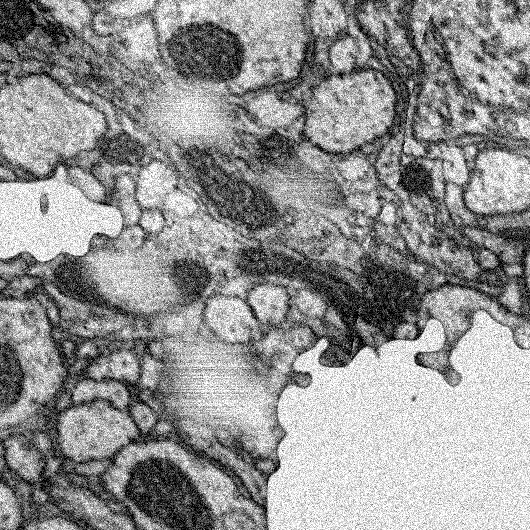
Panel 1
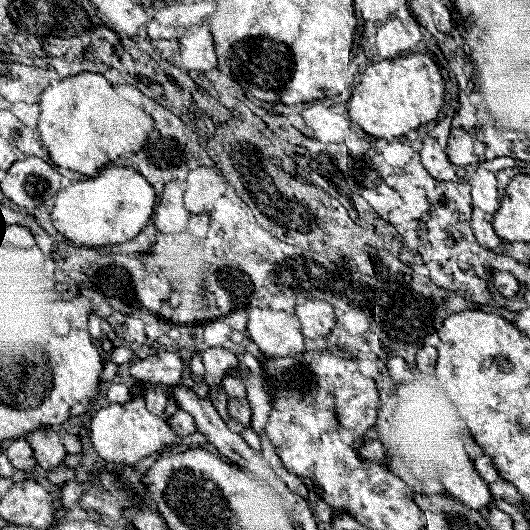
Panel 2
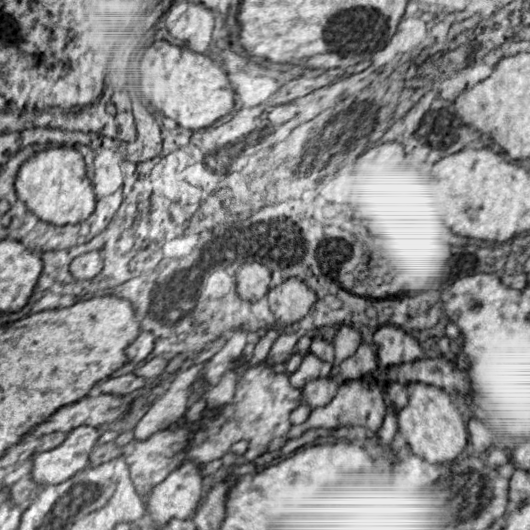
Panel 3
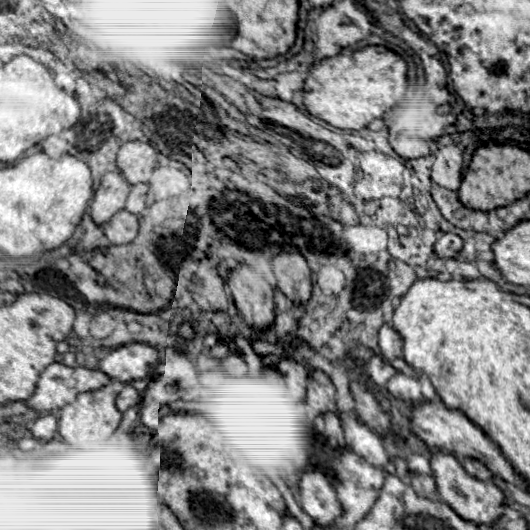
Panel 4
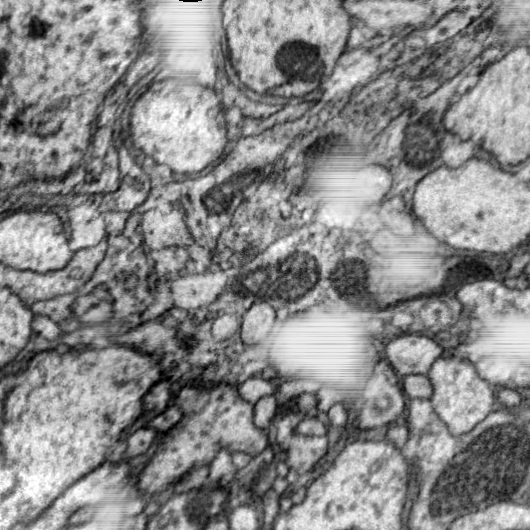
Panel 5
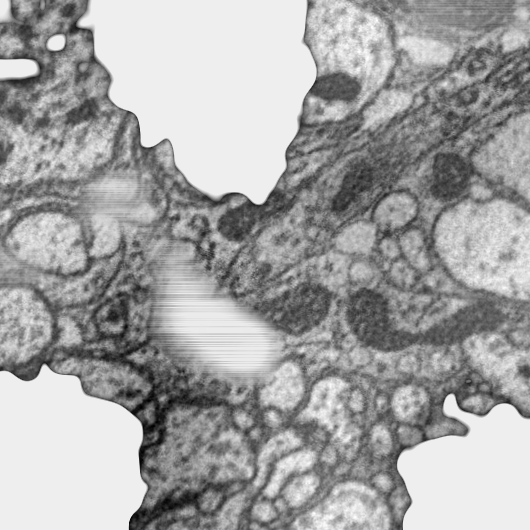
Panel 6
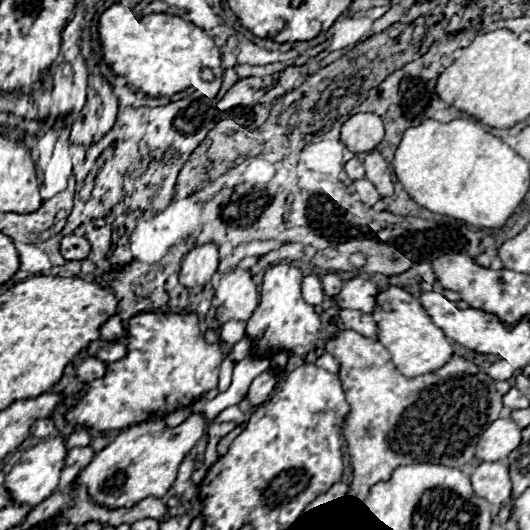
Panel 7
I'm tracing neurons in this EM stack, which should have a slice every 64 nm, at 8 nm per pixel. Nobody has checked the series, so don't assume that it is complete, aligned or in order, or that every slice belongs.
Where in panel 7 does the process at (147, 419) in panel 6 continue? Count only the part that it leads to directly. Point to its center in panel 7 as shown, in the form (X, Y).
(112, 330)

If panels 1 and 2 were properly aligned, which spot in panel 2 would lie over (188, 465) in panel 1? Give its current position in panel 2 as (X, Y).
(222, 473)

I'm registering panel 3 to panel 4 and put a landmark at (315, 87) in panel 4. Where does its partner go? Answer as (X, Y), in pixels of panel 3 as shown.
(220, 88)

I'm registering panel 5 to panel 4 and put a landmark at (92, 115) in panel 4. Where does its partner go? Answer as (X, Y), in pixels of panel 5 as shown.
(422, 127)

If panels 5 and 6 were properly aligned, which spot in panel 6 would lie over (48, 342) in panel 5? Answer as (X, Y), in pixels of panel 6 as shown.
(64, 347)

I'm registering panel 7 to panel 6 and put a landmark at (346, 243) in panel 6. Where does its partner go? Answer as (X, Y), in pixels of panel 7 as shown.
(314, 162)

